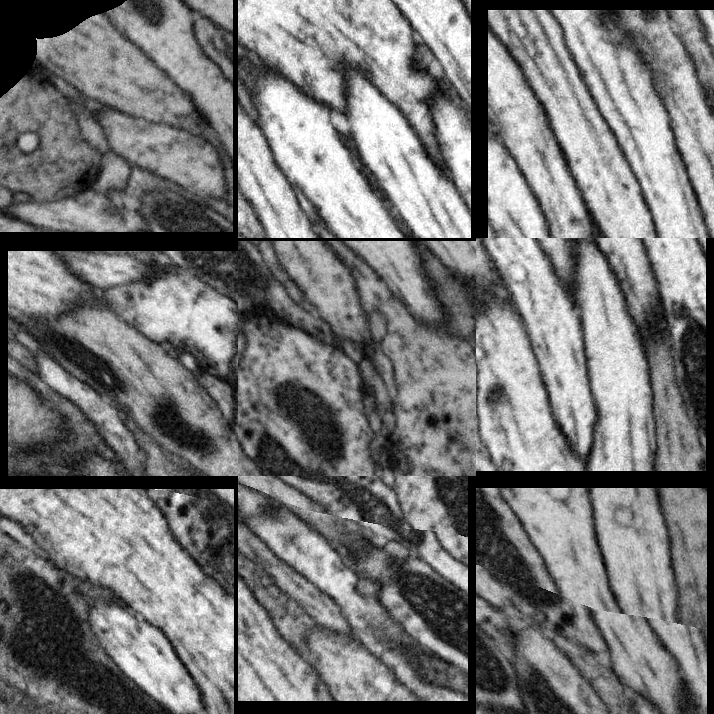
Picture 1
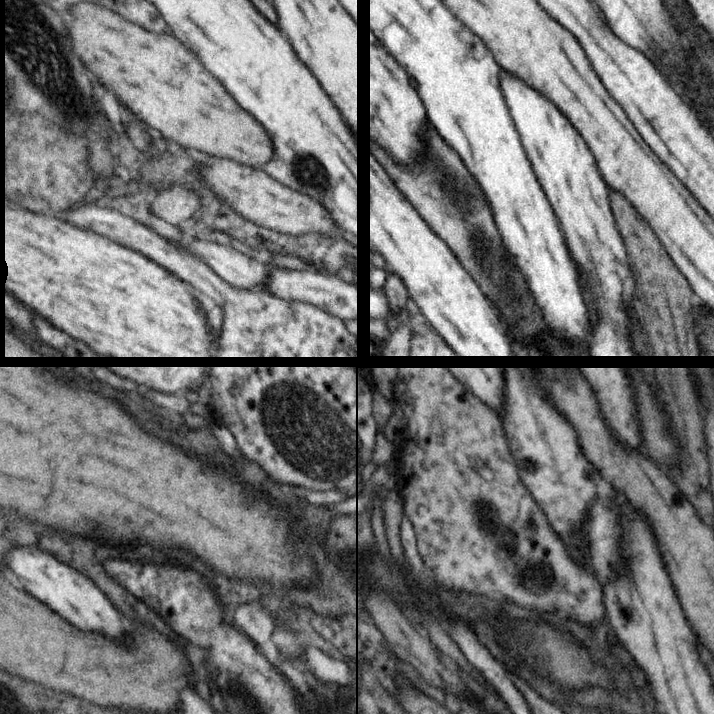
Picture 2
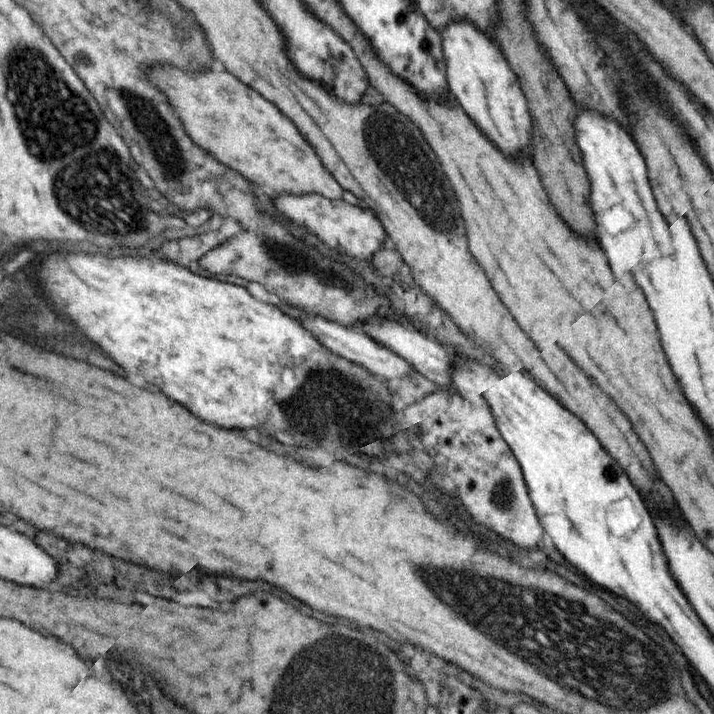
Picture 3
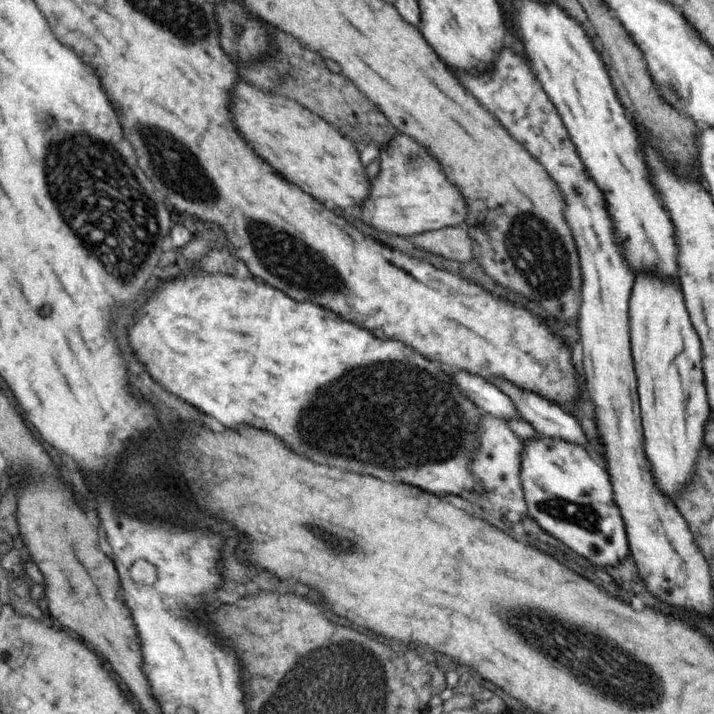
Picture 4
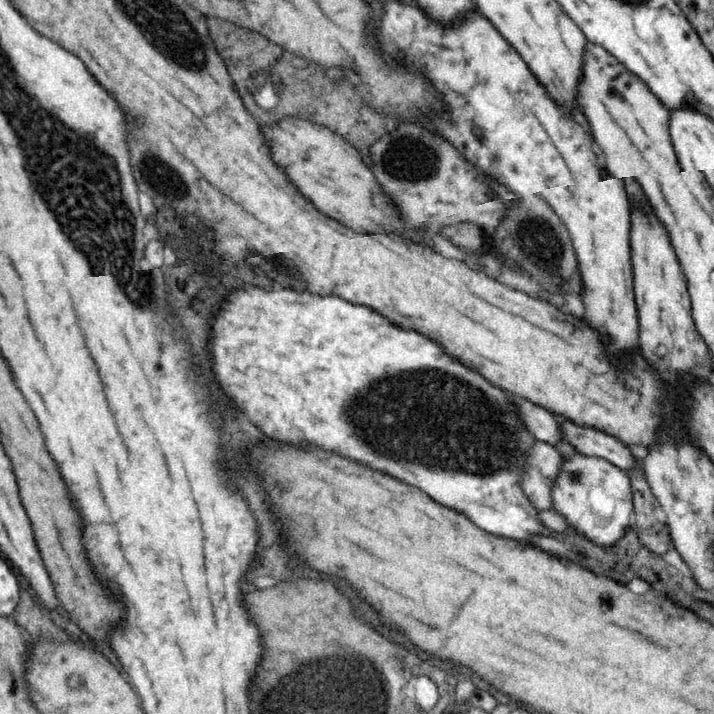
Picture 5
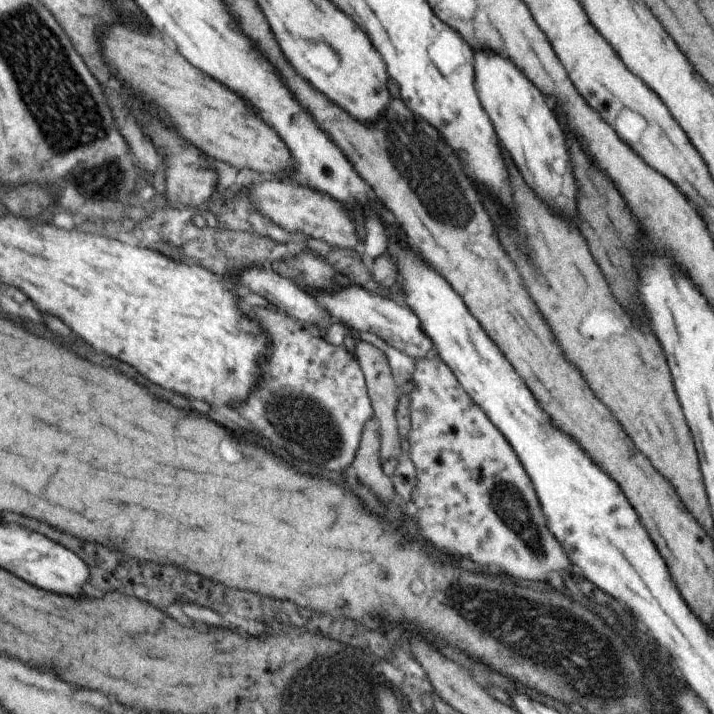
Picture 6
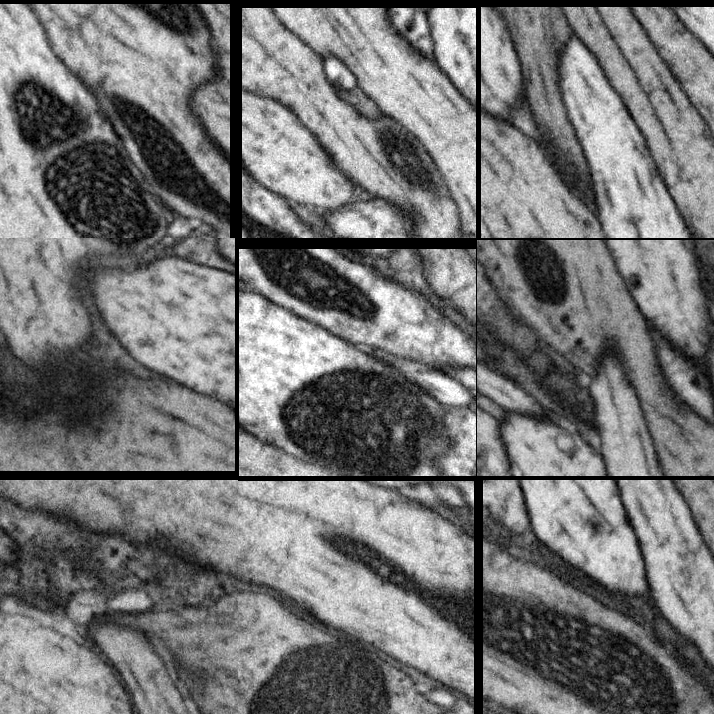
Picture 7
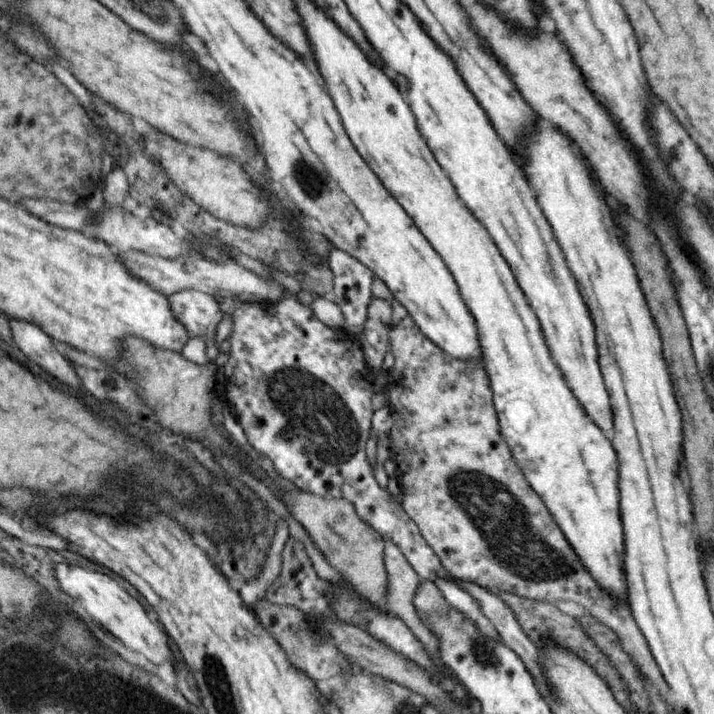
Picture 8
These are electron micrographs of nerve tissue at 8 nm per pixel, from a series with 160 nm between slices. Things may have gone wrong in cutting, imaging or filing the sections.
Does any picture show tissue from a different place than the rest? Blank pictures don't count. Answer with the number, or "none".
none

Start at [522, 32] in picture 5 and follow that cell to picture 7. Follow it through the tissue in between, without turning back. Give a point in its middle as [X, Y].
[653, 253]

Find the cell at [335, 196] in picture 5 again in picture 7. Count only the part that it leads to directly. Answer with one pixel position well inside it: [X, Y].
[285, 156]

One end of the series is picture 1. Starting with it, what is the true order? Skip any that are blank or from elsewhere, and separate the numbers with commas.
1, 8, 2, 6, 3, 7, 4, 5

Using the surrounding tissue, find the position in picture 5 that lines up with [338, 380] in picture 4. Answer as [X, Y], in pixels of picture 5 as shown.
[343, 378]

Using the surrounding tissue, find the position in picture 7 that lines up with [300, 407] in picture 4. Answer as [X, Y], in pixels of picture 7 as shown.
[298, 412]

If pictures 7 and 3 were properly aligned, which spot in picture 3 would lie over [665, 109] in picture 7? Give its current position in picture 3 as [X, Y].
[653, 108]

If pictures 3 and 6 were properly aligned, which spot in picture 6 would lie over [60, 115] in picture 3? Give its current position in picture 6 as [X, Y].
[67, 110]

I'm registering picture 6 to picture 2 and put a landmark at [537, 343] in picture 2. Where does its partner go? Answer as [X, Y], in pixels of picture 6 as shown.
[525, 345]

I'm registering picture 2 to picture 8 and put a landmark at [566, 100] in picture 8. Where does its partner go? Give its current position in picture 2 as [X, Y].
[579, 99]

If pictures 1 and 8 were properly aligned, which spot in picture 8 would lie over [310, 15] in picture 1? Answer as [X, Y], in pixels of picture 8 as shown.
[322, 16]

